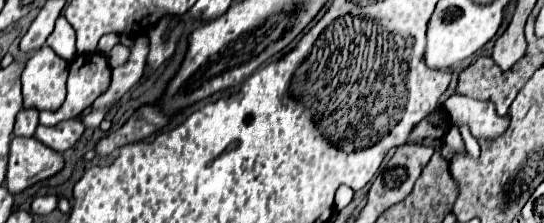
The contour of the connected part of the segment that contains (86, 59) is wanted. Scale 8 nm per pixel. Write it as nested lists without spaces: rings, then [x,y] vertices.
[[[96,52],[76,56],[70,62],[64,104],[54,112],[42,110],[40,124],[54,126],[62,120],[76,118],[86,108],[92,106],[92,102],[110,86],[110,82],[112,82],[112,68],[102,54]]]

